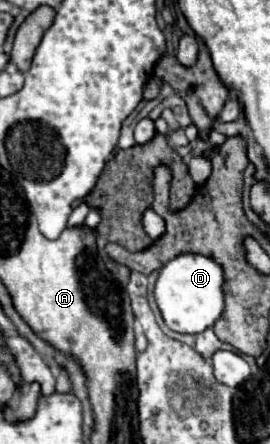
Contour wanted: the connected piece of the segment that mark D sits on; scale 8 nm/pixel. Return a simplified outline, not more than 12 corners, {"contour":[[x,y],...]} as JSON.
{"contour":[[183,253],[157,277],[169,329],[201,333],[223,313],[223,269]]}

